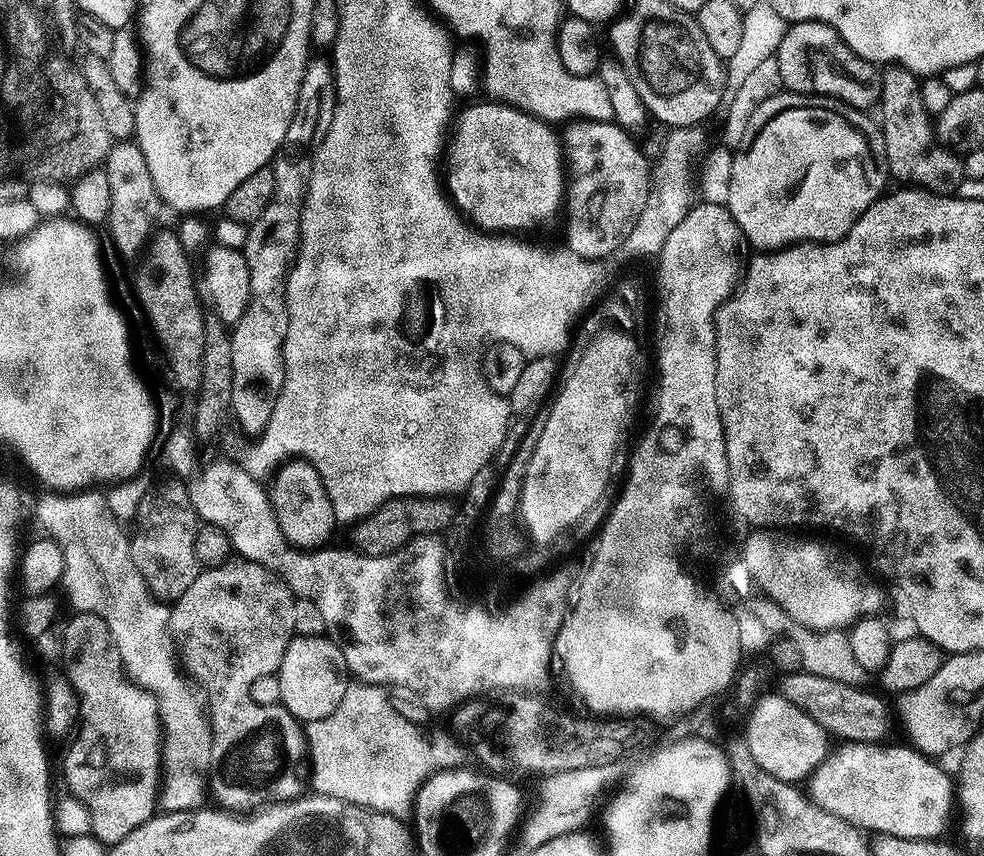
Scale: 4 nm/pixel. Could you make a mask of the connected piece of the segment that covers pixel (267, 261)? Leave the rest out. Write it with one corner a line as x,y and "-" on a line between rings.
309,59
302,74
302,86
298,86
294,118
290,118
284,144
270,165
274,174
274,194
270,197
270,206
262,210
262,218
247,225
248,237
242,251
250,270
250,296
242,318
235,321
230,332
234,362
231,415
234,420
236,416
237,422
251,434
259,434
266,426
282,390
284,339
288,325
284,287
288,281
288,269
300,248
300,219
310,182
312,154
322,138
326,138
326,130
330,130
335,105
336,74
331,63
327,59

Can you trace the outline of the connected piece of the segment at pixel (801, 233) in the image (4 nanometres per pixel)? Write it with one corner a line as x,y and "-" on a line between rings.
780,91
776,96
766,98
754,114
750,117
746,134
743,135
739,148
732,153
732,165
730,166
730,198
726,205
727,210
734,218
734,222
740,228
741,237
748,240
756,247
756,250
779,250
789,246
795,246
805,242
818,244
832,244
840,240
858,222
858,218
881,196
885,195
890,184
890,173
886,162
886,146
884,145
884,133
881,132
879,123
868,117
867,111
859,108
851,108
840,100
829,96
805,96
799,92

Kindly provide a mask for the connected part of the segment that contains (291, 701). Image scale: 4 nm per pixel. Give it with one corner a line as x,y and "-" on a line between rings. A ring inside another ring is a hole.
293,635
286,646
286,654
280,663
278,675
279,703
283,704
295,720
301,722
326,718
326,714
334,714
334,710
338,710
338,702
342,702
342,694
346,694
350,683
350,673
340,645
327,635

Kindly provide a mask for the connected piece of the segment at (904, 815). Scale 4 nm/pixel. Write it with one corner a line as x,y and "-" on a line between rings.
841,743
829,751
810,777
811,802
824,812
834,814
850,822
858,830
894,838
934,840
943,837
948,828
948,819
954,816
954,780
939,768
935,759
923,756
911,746
877,743

